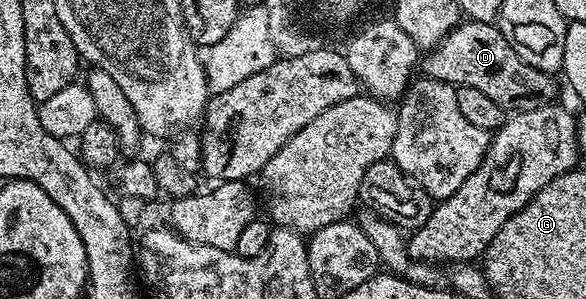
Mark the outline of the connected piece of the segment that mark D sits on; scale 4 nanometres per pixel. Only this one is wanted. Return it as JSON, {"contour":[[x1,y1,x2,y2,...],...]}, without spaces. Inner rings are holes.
{"contour":[[466,19,457,27,452,28,434,48,430,48,424,53,419,68,420,71,425,71,422,73,428,79,437,80,441,84,452,84,457,88,475,86,475,90,487,94,487,98,491,98,497,105,503,106,506,113,509,114,535,110,544,104,552,104,558,99,557,84,553,81,556,79,550,73,523,62,523,58,519,58,519,54,515,54,511,42,507,42,507,38,503,38,496,23,484,24,478,20]]}

